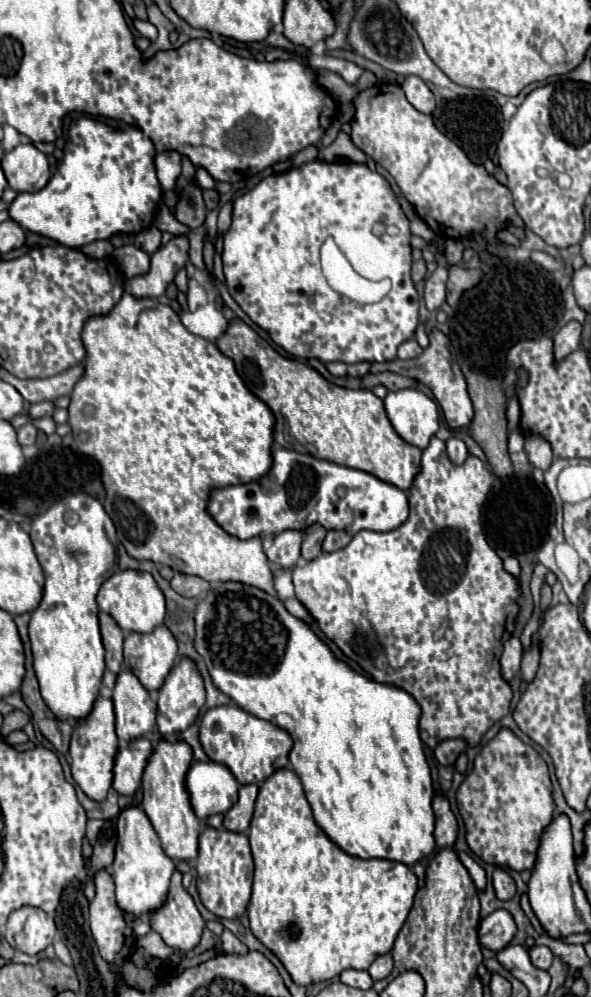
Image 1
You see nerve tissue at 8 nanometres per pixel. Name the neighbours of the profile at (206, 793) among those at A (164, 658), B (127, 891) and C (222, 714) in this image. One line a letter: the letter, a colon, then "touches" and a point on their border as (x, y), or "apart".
A: apart
B: apart
C: touches (226, 768)

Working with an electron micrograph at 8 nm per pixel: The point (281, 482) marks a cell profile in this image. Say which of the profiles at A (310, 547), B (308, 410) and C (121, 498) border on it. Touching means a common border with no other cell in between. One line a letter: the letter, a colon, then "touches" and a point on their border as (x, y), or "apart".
A: touches (318, 523)
B: touches (343, 465)
C: touches (236, 485)

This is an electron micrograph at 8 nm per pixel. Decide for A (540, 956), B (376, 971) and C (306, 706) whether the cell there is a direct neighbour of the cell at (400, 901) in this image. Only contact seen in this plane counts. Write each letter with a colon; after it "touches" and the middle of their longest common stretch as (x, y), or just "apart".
A: apart
B: touches (376, 958)
C: touches (328, 835)

